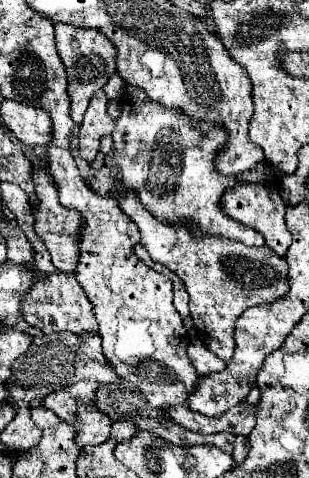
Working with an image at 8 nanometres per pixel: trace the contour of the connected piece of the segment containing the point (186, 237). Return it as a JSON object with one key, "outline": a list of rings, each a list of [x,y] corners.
{"outline":[[[89,166],[89,172],[85,178],[89,180],[89,188],[103,198],[107,198],[111,192],[121,194],[119,208],[131,218],[131,222],[137,224],[141,232],[141,244],[149,252],[151,260],[173,270],[185,284],[185,290],[189,292],[189,298],[191,298],[189,310],[195,322],[195,330],[207,342],[207,348],[213,354],[229,362],[235,350],[233,328],[241,312],[257,304],[275,302],[289,292],[285,258],[281,258],[267,246],[249,248],[241,242],[219,238],[219,236],[197,236],[191,230],[189,220],[179,222],[179,226],[161,222],[141,204],[137,194],[125,188],[115,176],[117,174],[109,170],[107,166],[103,166],[101,170],[93,170]]]}

